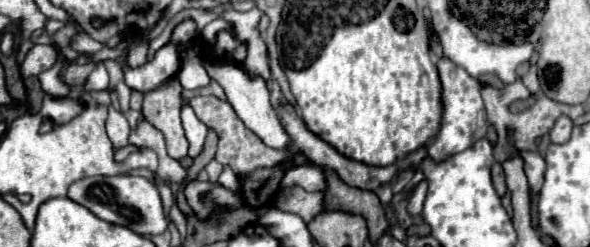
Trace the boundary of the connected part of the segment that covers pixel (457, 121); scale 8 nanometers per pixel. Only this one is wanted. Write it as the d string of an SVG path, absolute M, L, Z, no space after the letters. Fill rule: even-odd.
M448 57L438 59L438 71L440 71L440 81L442 81L442 105L444 105L444 115L442 115L442 125L434 141L428 145L428 157L436 163L442 163L450 159L456 153L466 151L474 141L486 137L488 133L488 123L486 123L486 109L482 103L482 97L478 97L480 81L466 73L466 69L454 65Z

